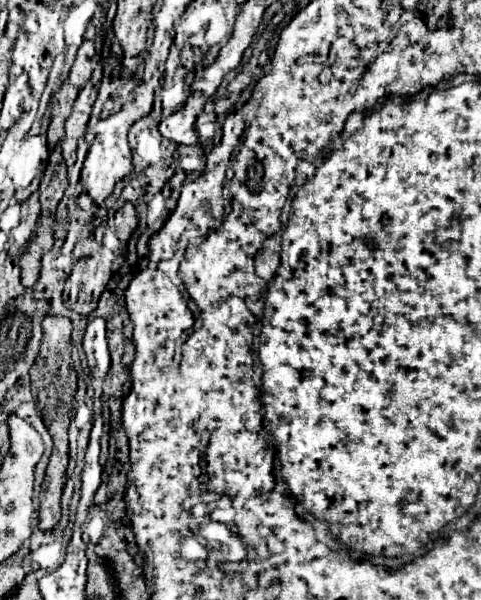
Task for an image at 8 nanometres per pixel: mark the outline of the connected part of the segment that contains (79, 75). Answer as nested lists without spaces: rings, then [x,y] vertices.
[[[83,40],[83,44],[77,50],[77,58],[73,62],[73,68],[69,72],[69,82],[81,90],[87,84],[87,80],[91,78],[91,72],[95,70],[95,66],[97,66],[97,54],[95,54],[93,42]]]

